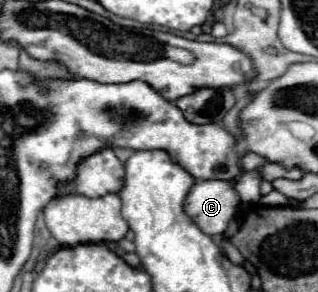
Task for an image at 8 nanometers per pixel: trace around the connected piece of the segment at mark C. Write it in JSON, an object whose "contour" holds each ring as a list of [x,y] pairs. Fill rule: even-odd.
{"contour":[[[197,181],[191,189],[191,193],[185,199],[185,211],[187,215],[197,223],[197,227],[207,235],[225,233],[229,221],[239,211],[239,195],[237,191],[225,183],[225,181]]]}

